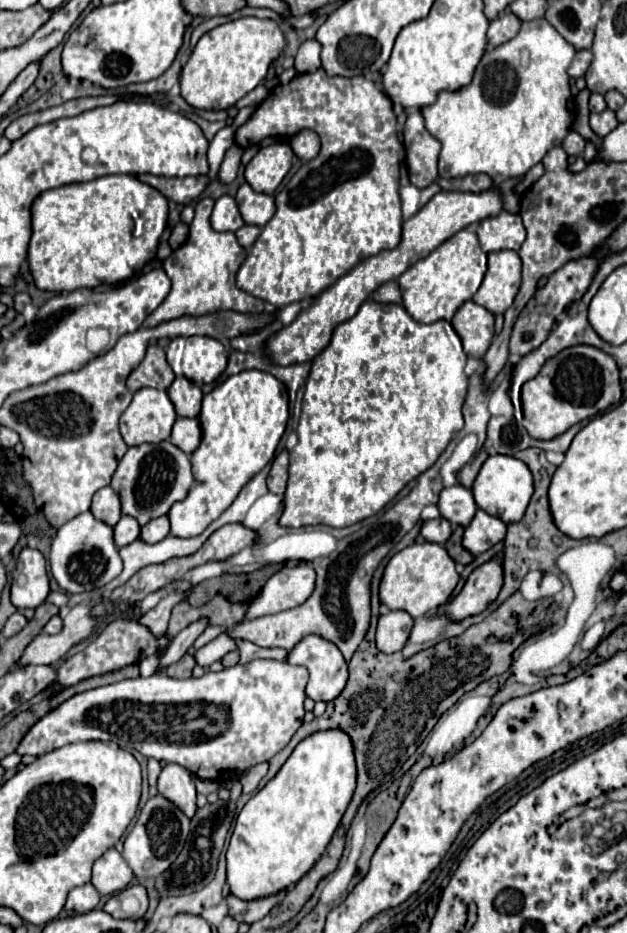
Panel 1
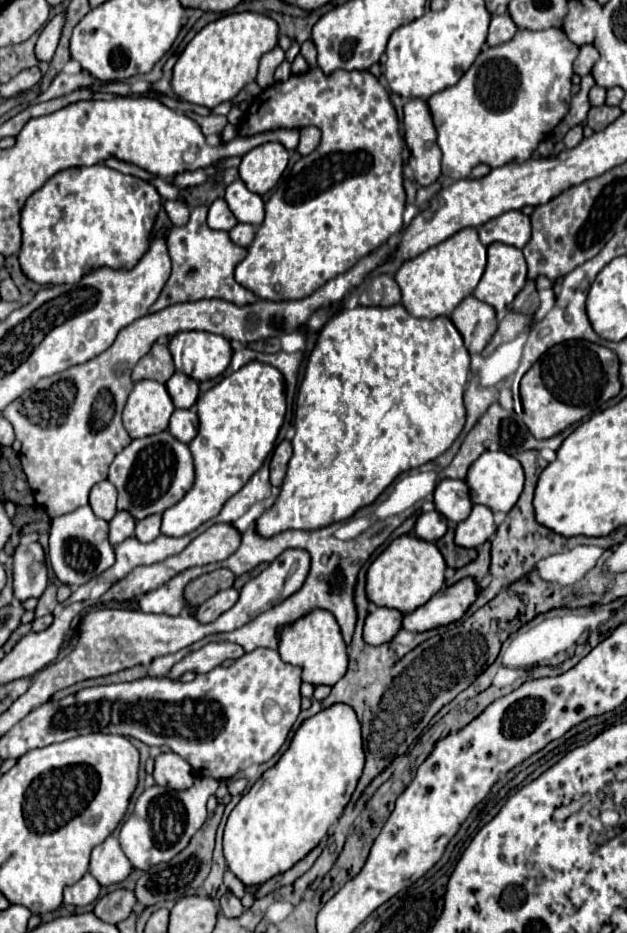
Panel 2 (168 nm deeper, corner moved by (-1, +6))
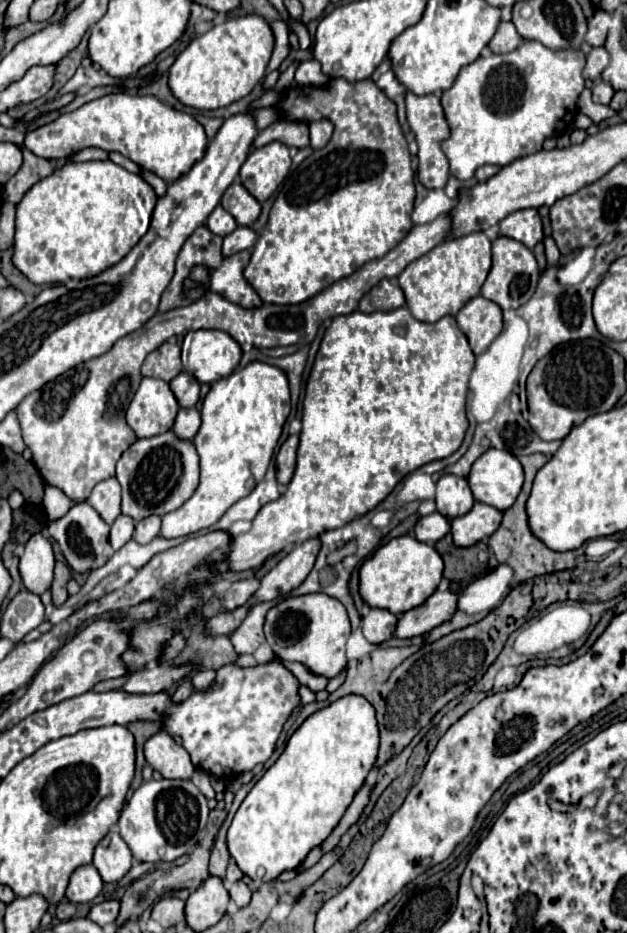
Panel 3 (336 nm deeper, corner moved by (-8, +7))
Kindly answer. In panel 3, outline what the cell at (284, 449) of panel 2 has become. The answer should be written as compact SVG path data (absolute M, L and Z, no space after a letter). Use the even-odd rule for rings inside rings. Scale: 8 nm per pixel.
M288 436L288 440L280 446L276 454L276 480L278 484L288 484L292 480L296 468L296 450L298 450L298 436Z

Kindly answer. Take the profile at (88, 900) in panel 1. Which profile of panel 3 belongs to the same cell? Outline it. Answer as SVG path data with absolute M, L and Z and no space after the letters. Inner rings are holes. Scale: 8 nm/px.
M92 864L80 866L70 876L70 882L66 888L66 898L74 904L92 902L102 892L102 884L104 882Z

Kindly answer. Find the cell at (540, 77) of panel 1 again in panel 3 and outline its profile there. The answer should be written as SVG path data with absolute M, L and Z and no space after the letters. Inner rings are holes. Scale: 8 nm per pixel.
M524 40L514 52L480 56L472 64L464 66L452 84L442 94L442 108L450 124L450 138L442 144L444 154L450 160L450 172L458 180L470 180L476 168L484 164L506 166L516 158L542 150L542 142L548 136L562 132L576 114L576 102L584 90L584 52L550 50L534 40Z

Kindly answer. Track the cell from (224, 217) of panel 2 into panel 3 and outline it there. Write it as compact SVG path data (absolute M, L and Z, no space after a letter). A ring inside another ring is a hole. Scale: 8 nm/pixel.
M222 206L214 208L214 212L206 220L206 226L208 226L208 230L212 234L218 234L218 236L226 236L226 234L230 234L230 232L236 230L234 218Z

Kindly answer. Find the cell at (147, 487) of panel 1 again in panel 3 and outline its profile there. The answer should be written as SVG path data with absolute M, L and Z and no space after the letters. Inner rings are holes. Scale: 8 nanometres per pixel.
M172 430L136 440L118 460L116 478L122 486L122 514L136 522L152 514L164 516L180 508L198 488L198 454L190 440L180 440Z

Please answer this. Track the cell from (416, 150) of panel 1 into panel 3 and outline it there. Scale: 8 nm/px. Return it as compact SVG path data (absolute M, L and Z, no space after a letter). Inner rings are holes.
M406 92L406 110L408 110L408 124L412 128L412 132L416 134L416 142L418 142L418 180L424 184L424 188L432 190L432 188L444 188L446 180L448 180L448 158L442 152L440 144L442 140L446 140L450 136L450 128L448 122L444 118L444 110L440 104L440 98L434 94L426 94L426 96L416 96L412 92Z

